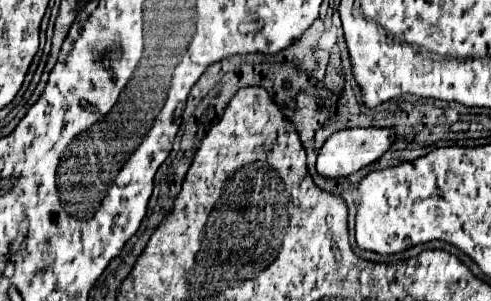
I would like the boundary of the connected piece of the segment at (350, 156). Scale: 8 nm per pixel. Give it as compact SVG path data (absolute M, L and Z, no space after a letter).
M351 128L351 130L339 130L339 132L331 134L327 138L327 142L321 146L317 162L315 162L315 168L317 168L319 176L329 178L329 180L345 178L345 176L369 166L371 162L379 160L389 150L393 140L395 140L393 128Z

